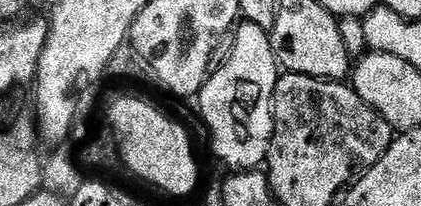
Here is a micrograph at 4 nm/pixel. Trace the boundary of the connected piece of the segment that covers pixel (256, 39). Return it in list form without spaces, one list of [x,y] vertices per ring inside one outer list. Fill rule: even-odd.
[[[239,22],[233,39],[234,48],[230,56],[219,67],[217,64],[213,68],[212,74],[202,84],[196,102],[210,130],[215,157],[224,166],[230,167],[226,169],[231,172],[253,171],[265,164],[274,136],[274,94],[280,68],[278,58],[272,53],[270,32],[260,29],[260,25]]]

